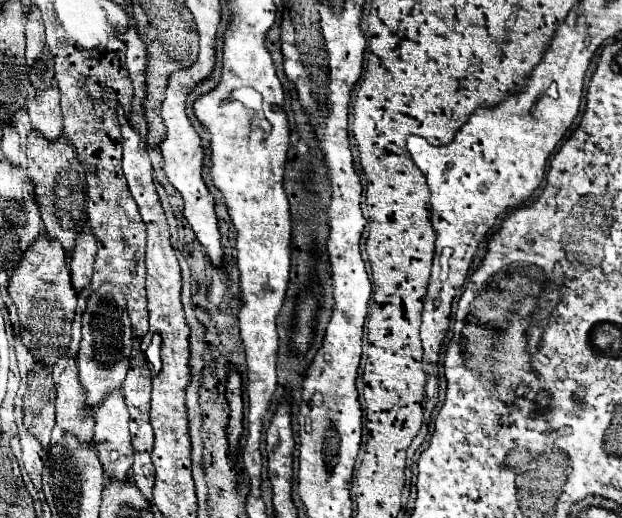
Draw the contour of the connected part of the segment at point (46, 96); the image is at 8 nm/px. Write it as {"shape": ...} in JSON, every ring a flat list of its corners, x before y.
{"shape":[[46,88,42,92,36,92,36,98,26,104,26,110,32,120,32,130,40,132,48,142,56,142,62,136,58,88]]}

